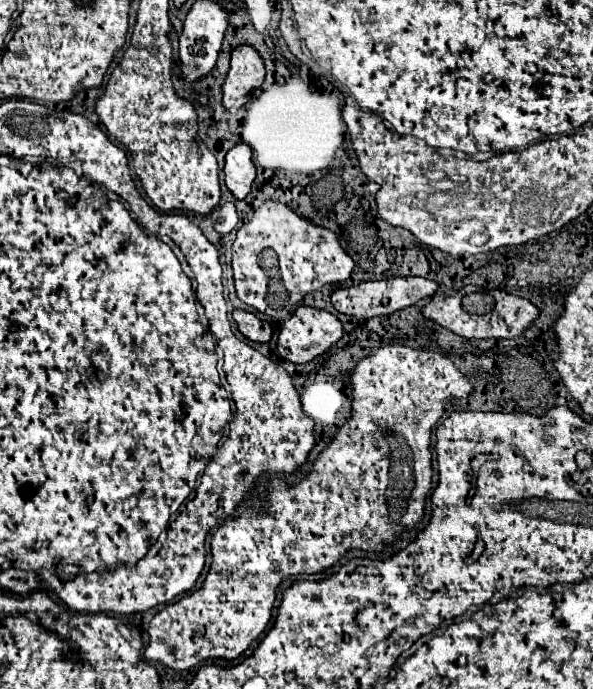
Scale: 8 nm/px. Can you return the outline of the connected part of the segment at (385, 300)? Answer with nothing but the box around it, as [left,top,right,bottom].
[331,276,437,318]

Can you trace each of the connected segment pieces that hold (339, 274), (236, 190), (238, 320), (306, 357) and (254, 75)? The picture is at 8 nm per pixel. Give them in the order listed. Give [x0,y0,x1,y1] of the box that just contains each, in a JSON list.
[[231,200,355,322],[225,144,255,200],[233,310,273,342],[277,306,343,364],[221,46,265,110]]

